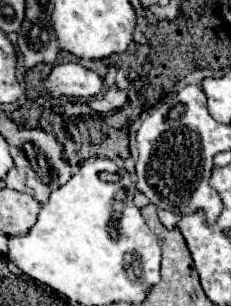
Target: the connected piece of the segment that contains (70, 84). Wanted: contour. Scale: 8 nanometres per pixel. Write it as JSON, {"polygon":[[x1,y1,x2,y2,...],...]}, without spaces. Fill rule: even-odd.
{"polygon":[[65,63,53,67,51,75,45,79,45,89,51,97,95,97,101,93,103,81,95,71,85,69,83,65]]}

